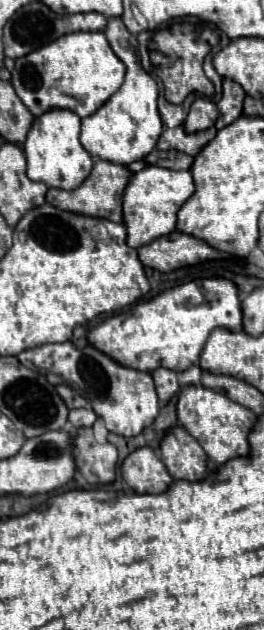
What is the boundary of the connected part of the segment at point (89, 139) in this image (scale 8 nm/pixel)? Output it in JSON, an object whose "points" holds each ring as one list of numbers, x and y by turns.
{"points":[[112,18,104,30,114,54,126,64,126,80,122,88,92,116,82,120,80,142,82,146,102,160,114,164,132,164,150,154,162,134,162,120,158,114,158,86,150,74,146,74,138,62,138,42,130,34,120,18]]}

